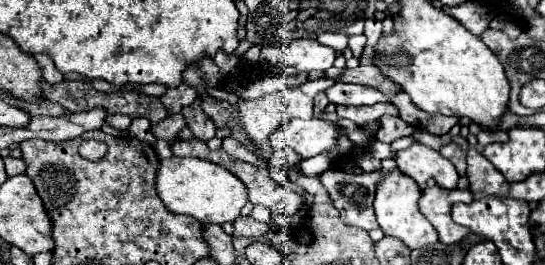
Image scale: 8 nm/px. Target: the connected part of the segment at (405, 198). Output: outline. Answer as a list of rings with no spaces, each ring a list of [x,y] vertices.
[[[395,168],[391,174],[387,174],[385,178],[381,178],[381,184],[377,188],[375,202],[373,202],[375,216],[377,216],[377,222],[379,222],[381,230],[387,236],[399,238],[409,248],[427,248],[429,244],[433,244],[433,242],[439,240],[435,228],[429,224],[429,220],[425,220],[425,216],[421,216],[419,198],[421,198],[419,186],[409,176],[401,174]]]

